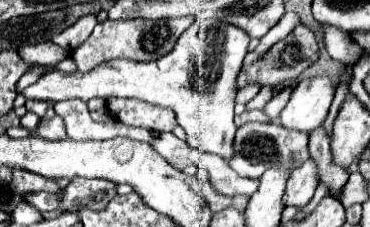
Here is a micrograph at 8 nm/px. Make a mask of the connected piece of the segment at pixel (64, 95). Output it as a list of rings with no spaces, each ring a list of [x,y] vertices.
[[[195,22],[189,30],[185,30],[181,34],[181,38],[177,40],[175,48],[153,62],[133,62],[133,60],[109,60],[99,64],[97,68],[93,68],[91,72],[49,72],[45,76],[41,76],[33,86],[23,90],[25,98],[37,98],[37,100],[51,100],[51,102],[61,102],[61,100],[71,100],[71,98],[79,98],[83,102],[89,102],[91,98],[139,98],[145,100],[153,106],[161,106],[161,108],[169,108],[177,114],[177,122],[181,128],[185,128],[187,132],[187,144],[201,150],[201,152],[211,152],[211,154],[219,154],[221,158],[229,158],[233,152],[233,136],[235,136],[235,122],[233,122],[233,106],[235,106],[235,96],[237,96],[237,76],[241,72],[241,62],[247,54],[247,44],[249,44],[249,36],[227,24],[221,22],[219,24],[219,36],[221,36],[221,50],[215,52],[215,60],[211,60],[205,52],[205,42],[199,36],[199,24]]]

